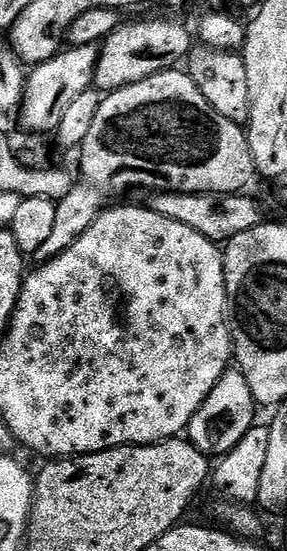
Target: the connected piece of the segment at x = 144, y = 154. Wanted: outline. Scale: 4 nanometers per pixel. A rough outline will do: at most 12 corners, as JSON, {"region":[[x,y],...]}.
{"region":[[185,69],[109,91],[57,203],[60,256],[125,190],[237,194],[247,131]]}

